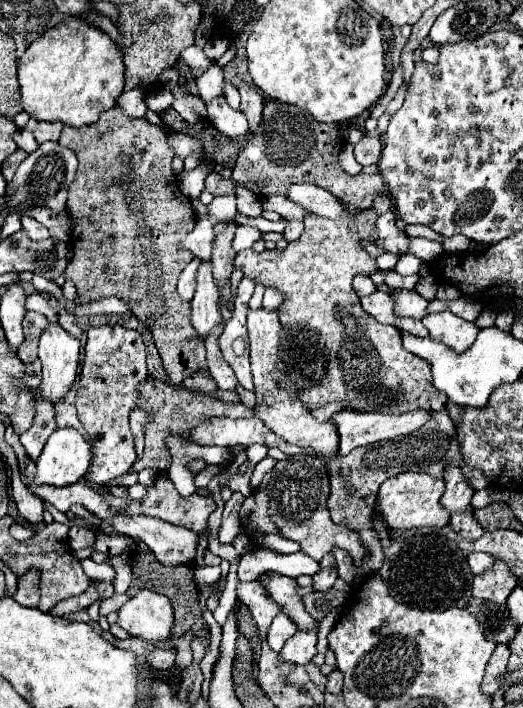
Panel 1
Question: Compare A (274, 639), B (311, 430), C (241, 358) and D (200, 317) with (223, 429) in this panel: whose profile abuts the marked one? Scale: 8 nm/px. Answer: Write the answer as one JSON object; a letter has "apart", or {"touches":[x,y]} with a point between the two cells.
{"A":"apart","B":{"touches":[283,437]},"C":"apart","D":"apart"}

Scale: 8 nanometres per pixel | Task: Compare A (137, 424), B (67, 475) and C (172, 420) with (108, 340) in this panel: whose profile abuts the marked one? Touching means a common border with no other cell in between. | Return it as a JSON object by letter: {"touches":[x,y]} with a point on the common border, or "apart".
{"A":{"touches":[132,433]},"B":{"touches":[92,450]},"C":{"touches":[137,391]}}

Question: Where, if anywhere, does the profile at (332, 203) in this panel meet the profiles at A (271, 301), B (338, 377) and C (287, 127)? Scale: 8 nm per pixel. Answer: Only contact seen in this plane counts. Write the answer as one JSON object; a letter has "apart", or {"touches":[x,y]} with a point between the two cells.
{"A":"apart","B":{"touches":[326,217]},"C":{"touches":[319,187]}}

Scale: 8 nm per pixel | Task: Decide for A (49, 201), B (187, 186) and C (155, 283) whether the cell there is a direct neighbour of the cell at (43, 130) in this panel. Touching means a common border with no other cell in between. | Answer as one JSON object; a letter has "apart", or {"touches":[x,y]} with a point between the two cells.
{"A":{"touches":[48,141]},"B":"apart","C":{"touches":[60,133]}}

